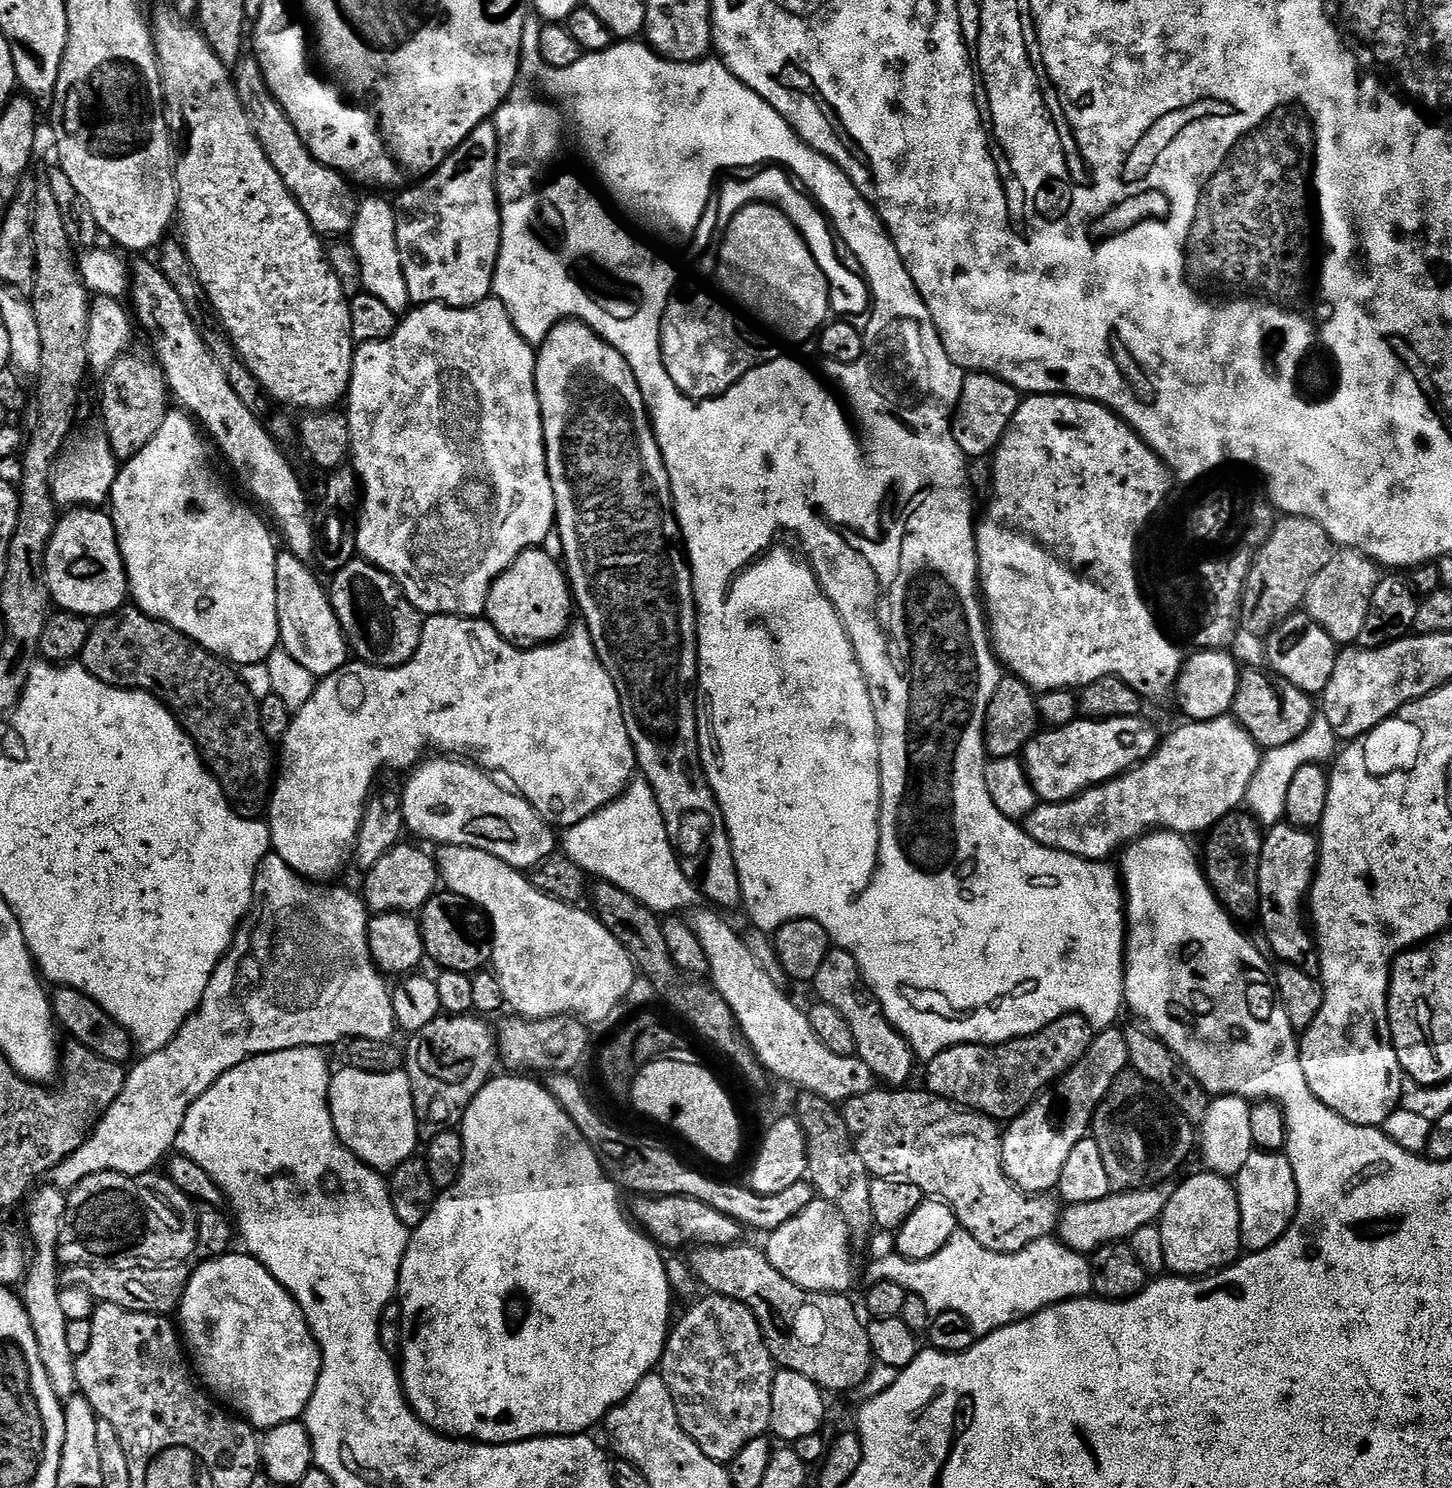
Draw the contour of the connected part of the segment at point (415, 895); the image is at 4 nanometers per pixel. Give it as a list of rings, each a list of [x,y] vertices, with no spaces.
[[[401,842],[390,854],[385,854],[373,868],[367,869],[362,899],[373,913],[403,912],[419,913],[425,902],[436,895],[442,884],[440,865],[428,852],[415,848],[412,844]]]

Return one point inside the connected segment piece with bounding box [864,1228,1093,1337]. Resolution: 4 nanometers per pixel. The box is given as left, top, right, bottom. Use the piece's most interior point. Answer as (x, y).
(990, 1289)

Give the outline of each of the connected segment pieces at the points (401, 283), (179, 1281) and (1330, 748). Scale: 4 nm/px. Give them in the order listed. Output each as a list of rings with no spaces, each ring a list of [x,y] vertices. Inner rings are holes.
[[[372,194],[369,200],[361,199],[356,205],[356,216],[352,219],[350,243],[358,258],[360,282],[363,291],[378,302],[383,302],[391,312],[404,314],[409,311],[410,301],[406,290],[406,278],[402,274],[402,258],[396,237],[396,210],[391,203],[379,200]]]
[[[125,1263],[106,1265],[78,1265],[65,1267],[62,1284],[65,1288],[81,1288],[100,1304],[122,1306],[135,1312],[149,1312],[155,1316],[171,1317],[179,1309],[186,1294],[190,1268],[187,1263],[150,1264]]]
[[[1322,714],[1313,715],[1310,726],[1306,726],[1306,730],[1298,734],[1294,742],[1286,742],[1286,746],[1267,749],[1261,755],[1258,770],[1254,778],[1250,778],[1250,790],[1246,801],[1247,811],[1261,825],[1271,826],[1281,823],[1286,810],[1286,793],[1290,791],[1290,781],[1293,780],[1294,774],[1298,774],[1298,770],[1302,770],[1302,766],[1307,764],[1327,765],[1337,752],[1338,741],[1332,727]]]

